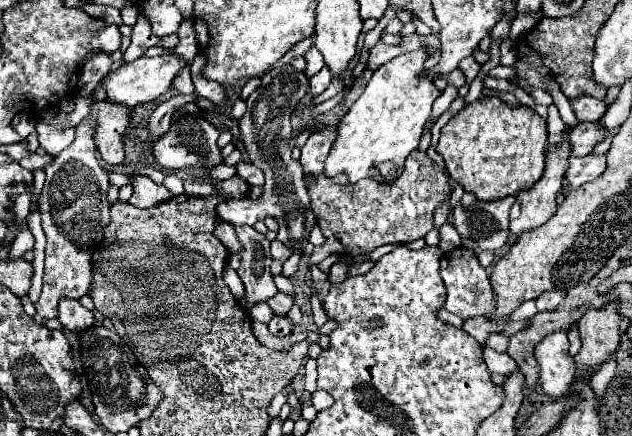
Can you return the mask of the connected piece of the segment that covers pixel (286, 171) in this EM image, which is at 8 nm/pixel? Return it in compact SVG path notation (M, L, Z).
M275 68L261 76L261 86L247 98L247 112L239 120L239 130L249 160L265 174L263 196L255 200L245 196L241 200L221 202L217 206L219 218L233 226L235 224L253 226L257 220L273 216L279 222L277 240L283 242L293 252L293 256L289 258L293 264L299 264L303 248L309 240L309 232L315 226L315 214L311 212L311 200L307 194L303 170L301 164L291 158L291 148L289 148L291 112L297 106L297 102L307 94L307 88L309 80L305 78L305 74L293 68Z

